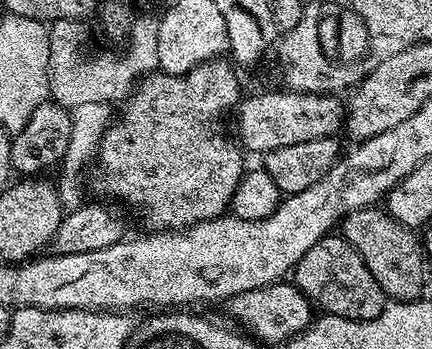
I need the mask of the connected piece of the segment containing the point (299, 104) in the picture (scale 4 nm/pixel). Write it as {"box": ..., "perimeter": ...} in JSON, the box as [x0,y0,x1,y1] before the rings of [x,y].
{"box":[236,90,346,154],"perimeter":[[[286,90],[286,93],[264,92],[258,96],[248,95],[237,105],[238,134],[236,133],[239,145],[247,152],[259,152],[265,154],[284,146],[293,146],[299,142],[312,141],[314,138],[326,138],[336,136],[346,124],[346,104],[339,95],[326,92],[293,92]]]}

